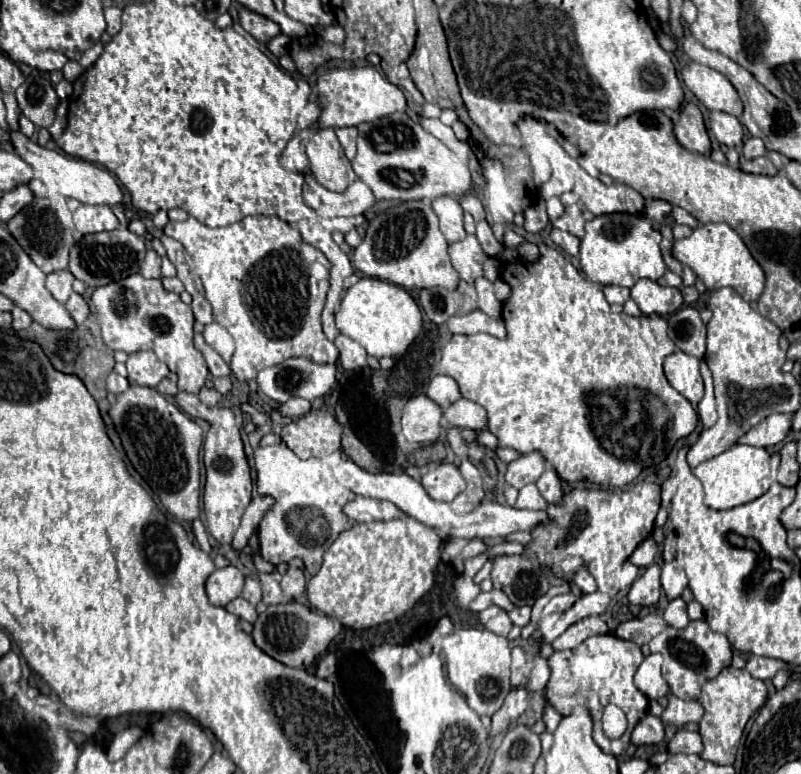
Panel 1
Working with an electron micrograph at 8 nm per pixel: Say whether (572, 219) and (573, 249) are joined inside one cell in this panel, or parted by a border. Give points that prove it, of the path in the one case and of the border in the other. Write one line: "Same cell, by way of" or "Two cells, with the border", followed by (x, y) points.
Two cells, with the border (551, 227), (558, 228), (559, 230), (565, 232), (569, 232), (569, 234), (573, 234), (573, 236), (576, 236), (579, 240)

